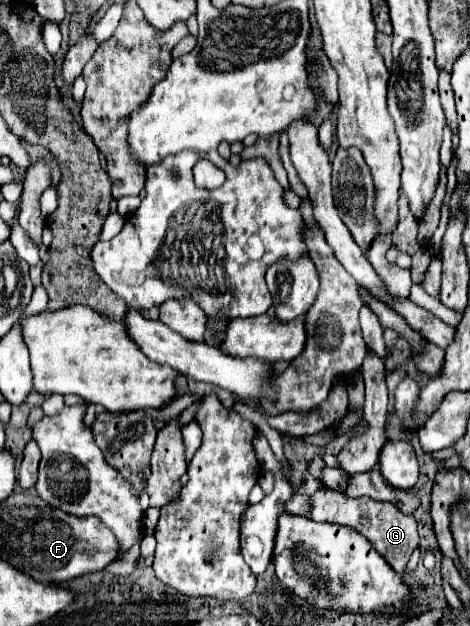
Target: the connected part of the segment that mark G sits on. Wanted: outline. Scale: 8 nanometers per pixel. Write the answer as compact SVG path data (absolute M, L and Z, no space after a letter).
M318 489L312 495L312 511L308 517L314 521L328 521L354 527L374 545L374 549L392 565L394 571L398 571L400 575L412 575L406 573L406 569L408 569L408 559L414 547L418 545L416 519L412 515L404 515L394 503L376 501L372 497L348 497L340 489Z

